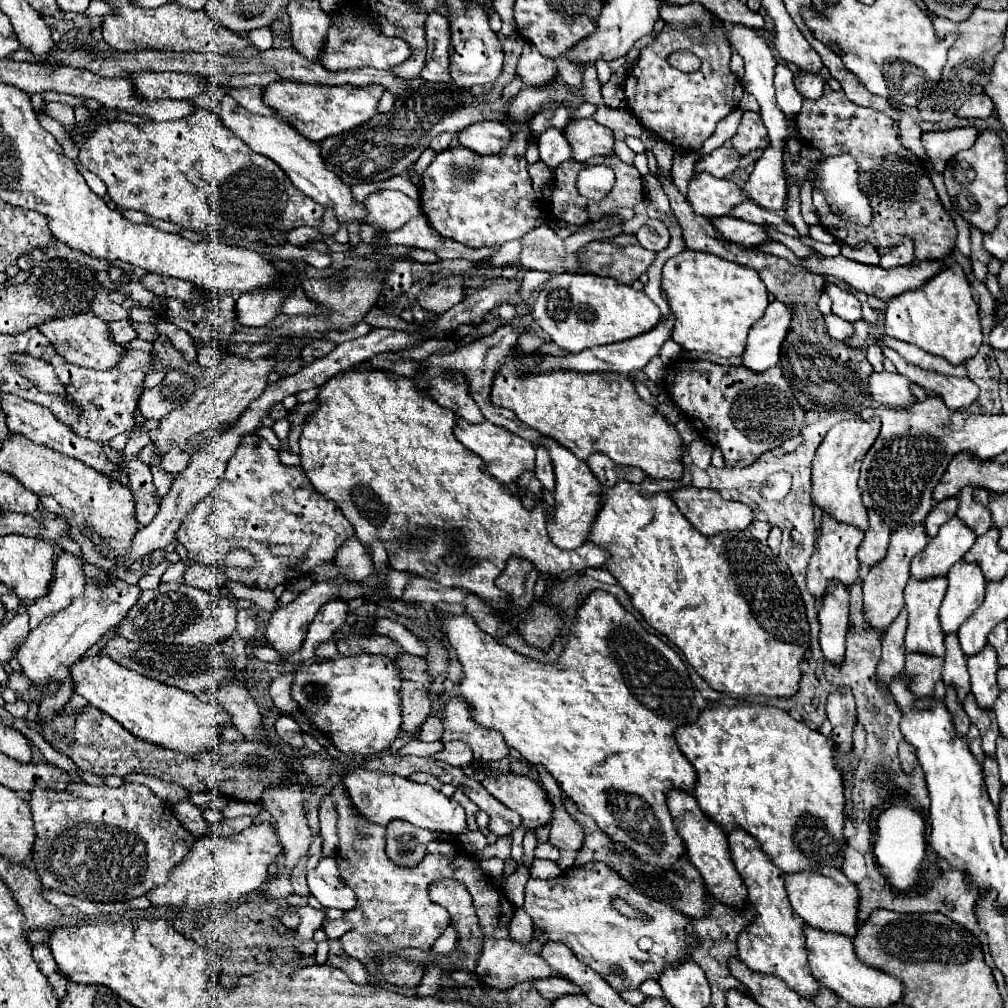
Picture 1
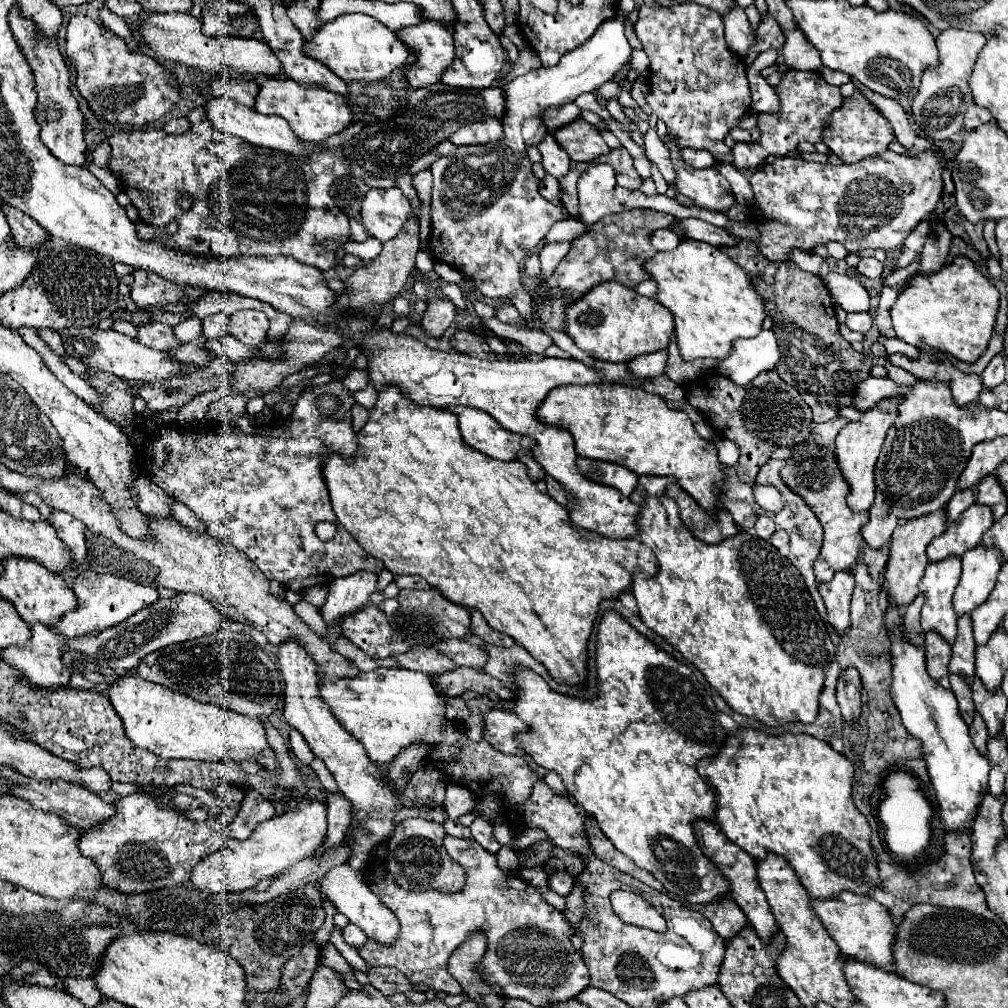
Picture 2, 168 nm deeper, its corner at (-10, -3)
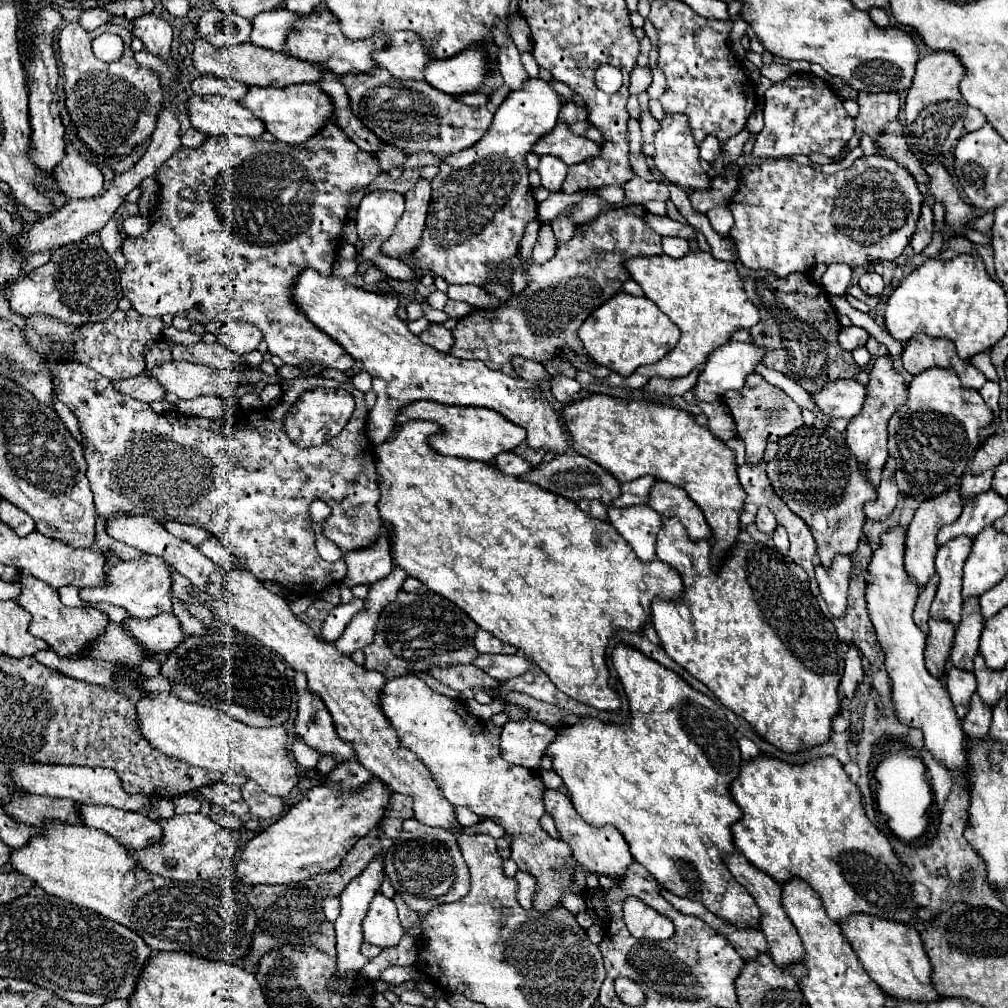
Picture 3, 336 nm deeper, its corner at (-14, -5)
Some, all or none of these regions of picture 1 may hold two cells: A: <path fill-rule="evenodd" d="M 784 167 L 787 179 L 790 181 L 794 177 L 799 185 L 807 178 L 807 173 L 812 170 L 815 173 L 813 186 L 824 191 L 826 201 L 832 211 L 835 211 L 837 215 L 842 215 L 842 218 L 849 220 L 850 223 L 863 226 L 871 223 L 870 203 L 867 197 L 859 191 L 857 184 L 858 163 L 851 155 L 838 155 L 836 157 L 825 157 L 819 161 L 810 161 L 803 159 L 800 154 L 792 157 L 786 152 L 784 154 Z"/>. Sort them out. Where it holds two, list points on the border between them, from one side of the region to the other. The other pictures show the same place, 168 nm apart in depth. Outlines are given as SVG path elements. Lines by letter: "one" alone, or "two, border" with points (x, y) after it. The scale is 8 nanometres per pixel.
A: one

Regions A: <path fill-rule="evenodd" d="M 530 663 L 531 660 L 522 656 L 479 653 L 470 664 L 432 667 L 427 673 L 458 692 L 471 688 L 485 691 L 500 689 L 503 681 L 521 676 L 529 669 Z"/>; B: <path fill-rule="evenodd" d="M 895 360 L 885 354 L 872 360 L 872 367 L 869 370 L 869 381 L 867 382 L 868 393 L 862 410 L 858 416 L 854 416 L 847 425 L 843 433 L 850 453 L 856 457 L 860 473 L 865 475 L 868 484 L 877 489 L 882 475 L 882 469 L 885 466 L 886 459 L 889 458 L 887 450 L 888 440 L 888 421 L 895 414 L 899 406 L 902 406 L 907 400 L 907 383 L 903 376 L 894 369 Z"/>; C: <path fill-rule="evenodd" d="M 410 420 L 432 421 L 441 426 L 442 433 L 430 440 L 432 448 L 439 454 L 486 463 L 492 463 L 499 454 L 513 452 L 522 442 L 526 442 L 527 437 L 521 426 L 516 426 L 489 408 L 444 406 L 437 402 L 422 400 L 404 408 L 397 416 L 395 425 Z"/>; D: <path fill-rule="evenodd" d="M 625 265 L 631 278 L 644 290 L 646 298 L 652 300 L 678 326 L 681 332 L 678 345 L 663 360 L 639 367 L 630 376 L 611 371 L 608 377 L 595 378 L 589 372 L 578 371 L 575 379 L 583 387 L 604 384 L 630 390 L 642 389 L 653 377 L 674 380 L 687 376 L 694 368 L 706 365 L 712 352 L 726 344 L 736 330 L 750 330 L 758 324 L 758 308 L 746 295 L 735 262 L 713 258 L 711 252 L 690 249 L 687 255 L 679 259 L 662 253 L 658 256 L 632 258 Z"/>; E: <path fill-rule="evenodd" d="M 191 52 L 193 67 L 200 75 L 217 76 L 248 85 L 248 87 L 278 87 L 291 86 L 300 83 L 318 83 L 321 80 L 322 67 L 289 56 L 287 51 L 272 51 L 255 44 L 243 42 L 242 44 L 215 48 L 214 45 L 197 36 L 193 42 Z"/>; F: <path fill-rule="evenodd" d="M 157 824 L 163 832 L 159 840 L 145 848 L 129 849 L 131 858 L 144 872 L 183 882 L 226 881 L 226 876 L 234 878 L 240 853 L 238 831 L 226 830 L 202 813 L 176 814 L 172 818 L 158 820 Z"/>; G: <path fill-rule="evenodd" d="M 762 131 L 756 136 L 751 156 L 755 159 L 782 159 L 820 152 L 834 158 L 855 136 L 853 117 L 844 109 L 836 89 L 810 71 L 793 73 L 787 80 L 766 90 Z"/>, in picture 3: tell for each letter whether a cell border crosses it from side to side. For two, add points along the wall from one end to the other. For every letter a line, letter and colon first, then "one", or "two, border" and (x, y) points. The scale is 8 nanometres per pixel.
A: two, border (471, 663), (483, 669), (500, 683)
B: one
C: one
D: one
E: one
F: one
G: one

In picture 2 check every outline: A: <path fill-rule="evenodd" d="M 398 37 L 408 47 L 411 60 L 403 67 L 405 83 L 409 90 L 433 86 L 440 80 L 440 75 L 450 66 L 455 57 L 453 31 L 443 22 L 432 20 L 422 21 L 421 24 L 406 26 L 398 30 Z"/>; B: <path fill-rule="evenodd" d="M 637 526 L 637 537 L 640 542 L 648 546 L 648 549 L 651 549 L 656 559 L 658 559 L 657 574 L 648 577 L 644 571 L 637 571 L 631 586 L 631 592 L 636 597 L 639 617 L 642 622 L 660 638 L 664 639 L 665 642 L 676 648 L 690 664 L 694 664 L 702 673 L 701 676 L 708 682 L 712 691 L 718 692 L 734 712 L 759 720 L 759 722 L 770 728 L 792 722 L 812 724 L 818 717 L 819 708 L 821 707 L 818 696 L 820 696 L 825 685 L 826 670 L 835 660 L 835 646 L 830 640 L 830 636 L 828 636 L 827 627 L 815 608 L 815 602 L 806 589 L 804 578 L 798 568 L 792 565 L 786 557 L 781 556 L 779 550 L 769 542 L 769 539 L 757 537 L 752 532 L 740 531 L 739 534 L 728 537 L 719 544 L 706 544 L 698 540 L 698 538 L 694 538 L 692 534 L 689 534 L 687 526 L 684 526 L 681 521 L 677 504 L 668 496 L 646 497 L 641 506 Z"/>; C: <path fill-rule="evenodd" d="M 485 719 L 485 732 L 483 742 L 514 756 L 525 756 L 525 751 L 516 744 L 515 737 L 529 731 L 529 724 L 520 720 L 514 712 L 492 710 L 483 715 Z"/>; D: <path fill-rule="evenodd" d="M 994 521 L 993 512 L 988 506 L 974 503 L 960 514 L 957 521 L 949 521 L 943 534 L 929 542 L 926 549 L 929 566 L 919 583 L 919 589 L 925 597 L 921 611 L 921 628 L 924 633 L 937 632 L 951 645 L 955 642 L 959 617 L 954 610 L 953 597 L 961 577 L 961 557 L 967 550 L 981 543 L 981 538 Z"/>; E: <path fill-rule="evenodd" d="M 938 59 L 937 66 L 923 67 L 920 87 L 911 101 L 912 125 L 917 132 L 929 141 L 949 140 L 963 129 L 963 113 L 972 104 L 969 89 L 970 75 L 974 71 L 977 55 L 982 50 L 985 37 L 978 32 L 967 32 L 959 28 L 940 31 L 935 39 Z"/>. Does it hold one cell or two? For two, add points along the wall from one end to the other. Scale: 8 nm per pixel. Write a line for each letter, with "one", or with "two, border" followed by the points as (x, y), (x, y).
A: one
B: one
C: one
D: two, border (960, 557), (952, 555), (929, 563)
E: one

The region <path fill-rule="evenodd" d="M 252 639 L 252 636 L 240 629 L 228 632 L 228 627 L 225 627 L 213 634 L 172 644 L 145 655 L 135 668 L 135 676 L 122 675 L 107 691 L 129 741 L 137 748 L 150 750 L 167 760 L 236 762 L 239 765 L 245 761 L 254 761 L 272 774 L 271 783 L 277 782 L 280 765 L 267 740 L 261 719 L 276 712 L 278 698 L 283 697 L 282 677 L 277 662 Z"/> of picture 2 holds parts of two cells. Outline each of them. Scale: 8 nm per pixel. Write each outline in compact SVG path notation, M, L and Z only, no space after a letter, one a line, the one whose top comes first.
M228 627L218 629L213 634L185 642L172 644L145 655L135 668L137 676L153 684L160 684L194 698L194 700L222 706L244 717L264 719L276 712L278 698L283 697L283 683L277 662L268 656L268 652L252 640L252 636L236 629L228 632Z
M122 675L109 686L107 696L117 717L120 717L121 725L124 725L126 737L137 748L150 750L167 760L236 762L239 765L245 761L254 761L272 774L271 783L277 782L280 765L267 740L261 719L244 717L222 706L196 701L184 693L150 683L137 675Z

